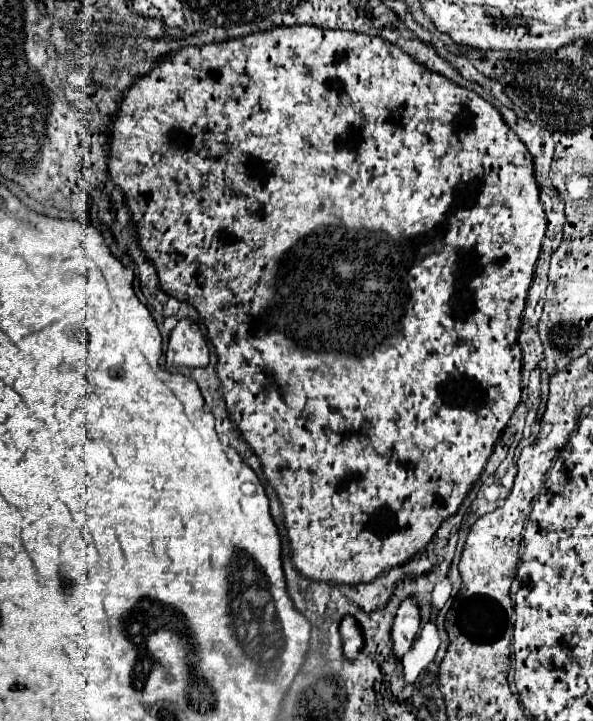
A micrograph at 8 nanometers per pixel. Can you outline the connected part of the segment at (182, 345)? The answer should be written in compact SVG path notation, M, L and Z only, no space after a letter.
M179 319L169 335L167 347L169 367L205 367L209 363L209 349L201 329L191 319Z

